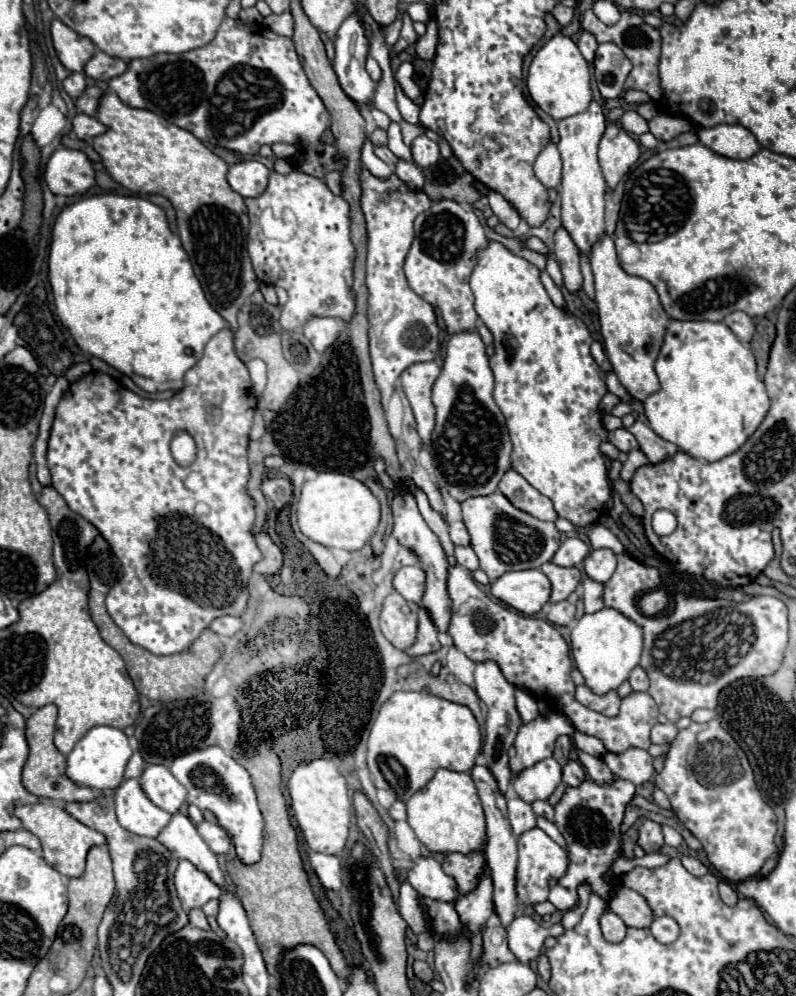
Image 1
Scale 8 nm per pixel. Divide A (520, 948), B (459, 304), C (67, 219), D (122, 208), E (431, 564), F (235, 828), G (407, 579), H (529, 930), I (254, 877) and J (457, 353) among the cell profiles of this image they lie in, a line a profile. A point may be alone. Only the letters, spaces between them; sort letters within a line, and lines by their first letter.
A H
B
C D
E
F
G
I
J

